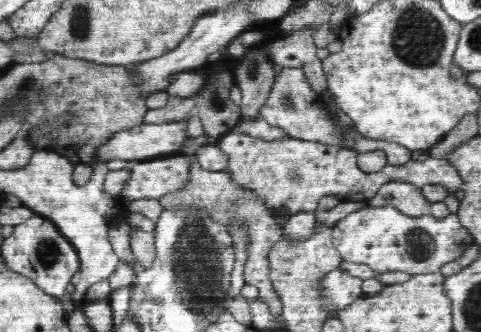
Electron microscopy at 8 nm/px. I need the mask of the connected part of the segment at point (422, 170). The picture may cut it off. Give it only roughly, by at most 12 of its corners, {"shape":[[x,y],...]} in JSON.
{"shape":[[232,131],[226,172],[273,217],[315,212],[324,196],[367,203],[390,182],[464,185],[428,157],[365,173],[358,154]]}

